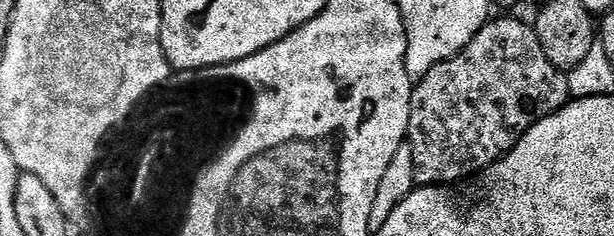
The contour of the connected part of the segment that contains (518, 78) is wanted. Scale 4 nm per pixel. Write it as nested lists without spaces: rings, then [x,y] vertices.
[[[492,17],[482,26],[476,34],[471,35],[469,44],[459,53],[452,56],[448,62],[437,64],[429,68],[429,72],[424,78],[418,79],[414,83],[411,92],[411,115],[409,116],[409,128],[407,129],[406,145],[411,146],[411,174],[415,177],[414,185],[420,186],[449,186],[462,183],[463,178],[478,175],[484,170],[488,170],[499,158],[503,158],[533,128],[535,122],[540,122],[545,116],[557,112],[562,106],[567,105],[569,101],[569,91],[567,89],[567,74],[556,68],[545,56],[545,52],[539,46],[539,41],[535,35],[534,25],[522,22],[519,18],[495,18]]]

